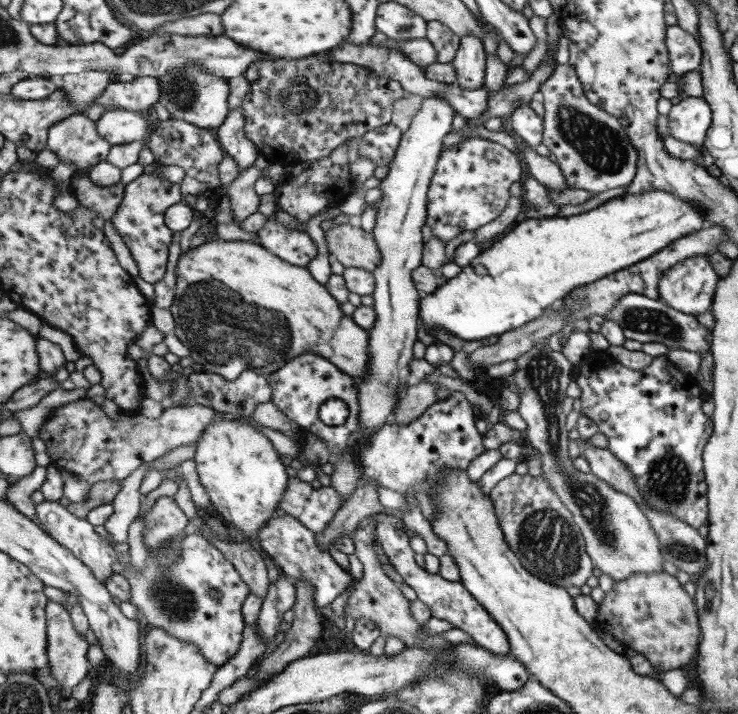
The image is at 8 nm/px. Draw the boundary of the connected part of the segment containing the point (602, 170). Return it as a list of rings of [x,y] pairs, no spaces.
[[[568,63],[558,65],[554,76],[543,84],[540,93],[545,108],[543,144],[556,156],[567,177],[568,186],[597,194],[629,186],[634,181],[638,168],[638,151],[622,123],[587,98],[574,66]]]

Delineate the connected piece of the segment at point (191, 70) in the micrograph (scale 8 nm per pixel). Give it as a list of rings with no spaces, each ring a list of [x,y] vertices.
[[[189,61],[187,67],[171,69],[167,74],[161,75],[159,82],[161,82],[159,103],[166,107],[175,119],[186,120],[213,131],[227,120],[230,113],[229,96],[231,96],[231,86],[227,77],[206,73],[199,63]]]

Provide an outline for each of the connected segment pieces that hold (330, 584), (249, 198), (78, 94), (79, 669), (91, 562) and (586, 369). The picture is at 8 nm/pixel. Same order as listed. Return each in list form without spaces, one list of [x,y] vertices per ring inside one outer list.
[[[279,512],[278,516],[265,526],[261,532],[260,546],[267,552],[278,566],[279,570],[289,574],[291,578],[297,580],[307,580],[315,588],[315,604],[323,614],[328,611],[329,604],[347,590],[349,584],[355,584],[356,580],[349,571],[343,570],[333,556],[326,551],[322,551],[315,542],[315,536],[307,526],[303,526],[297,518],[289,516],[285,512]]]
[[[271,164],[266,169],[257,168],[251,165],[239,173],[238,178],[230,184],[229,208],[235,218],[235,222],[245,220],[247,216],[256,214],[261,206],[261,195],[256,192],[256,183],[266,175],[268,178],[285,175],[283,166],[280,164]]]
[[[90,70],[81,74],[66,74],[59,80],[61,89],[65,89],[77,109],[83,109],[85,113],[91,101],[95,101],[95,97],[99,97],[114,81],[114,76],[107,71]]]
[[[48,602],[46,608],[47,615],[47,638],[50,639],[49,655],[50,663],[52,665],[52,674],[57,677],[59,683],[63,689],[66,690],[66,695],[71,693],[71,690],[75,688],[83,679],[93,671],[91,664],[89,664],[90,652],[89,642],[85,635],[79,634],[77,628],[73,626],[73,620],[71,620],[71,614],[69,614],[69,608],[65,605],[59,604],[59,602]]]
[[[45,499],[45,501],[39,503],[35,508],[37,517],[46,533],[51,534],[51,536],[55,538],[55,541],[59,541],[59,543],[71,549],[83,563],[89,565],[89,569],[95,572],[95,576],[99,578],[99,582],[105,585],[105,578],[113,574],[113,568],[111,568],[111,566],[113,566],[115,562],[118,562],[118,556],[122,552],[130,550],[129,543],[117,543],[115,541],[109,542],[104,540],[103,536],[95,532],[95,526],[93,526],[89,520],[77,518],[75,514],[71,514],[71,512],[67,510],[67,502]]]
[[[607,349],[594,350],[595,362],[587,362],[587,364],[579,364],[577,366],[577,373],[575,375],[575,382],[578,384],[581,390],[582,409],[581,413],[591,418],[597,426],[598,432],[603,434],[607,438],[606,450],[611,452],[619,460],[619,462],[627,466],[627,470],[631,470],[631,474],[634,475],[634,480],[638,486],[639,494],[643,496],[643,499],[647,500],[647,506],[653,506],[655,510],[659,510],[659,513],[667,514],[681,520],[693,529],[697,529],[700,526],[707,525],[707,501],[706,501],[706,484],[704,481],[702,471],[702,451],[707,443],[707,438],[712,432],[712,423],[709,417],[705,417],[701,411],[701,404],[706,395],[701,390],[698,379],[693,375],[679,372],[673,363],[671,363],[665,355],[659,355],[651,358],[651,364],[648,364],[643,369],[631,370],[627,366],[623,366],[617,358],[613,358]]]

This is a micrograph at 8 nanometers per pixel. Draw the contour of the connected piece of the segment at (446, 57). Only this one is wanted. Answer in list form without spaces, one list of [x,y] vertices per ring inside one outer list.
[[[438,20],[427,21],[427,36],[425,38],[435,46],[439,63],[452,63],[462,46],[462,38],[449,26]]]

